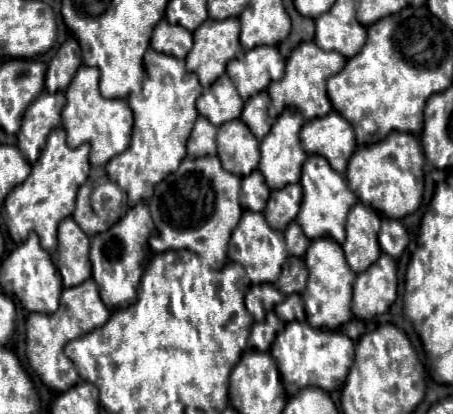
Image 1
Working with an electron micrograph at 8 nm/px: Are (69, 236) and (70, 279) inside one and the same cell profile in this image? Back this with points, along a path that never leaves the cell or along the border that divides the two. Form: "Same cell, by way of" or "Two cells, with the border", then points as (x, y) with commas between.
Same cell, by way of (76, 278)

